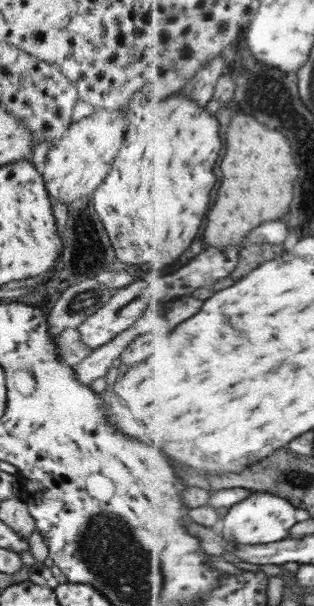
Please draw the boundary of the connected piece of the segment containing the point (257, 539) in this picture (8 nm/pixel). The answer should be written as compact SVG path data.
M258 492L258 494L252 494L244 502L229 506L220 529L224 538L243 545L265 545L278 542L286 539L290 529L298 522L296 509L296 506L286 498L280 498L270 492Z

